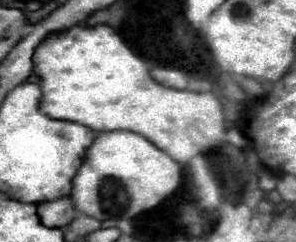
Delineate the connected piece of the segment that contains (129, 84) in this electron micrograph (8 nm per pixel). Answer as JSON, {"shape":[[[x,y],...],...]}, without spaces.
{"shape":[[[106,24],[48,34],[36,46],[32,64],[42,90],[40,112],[54,120],[78,122],[96,132],[136,132],[180,164],[224,144],[226,120],[220,100],[212,92],[198,94],[158,84],[144,68],[144,60]]]}

